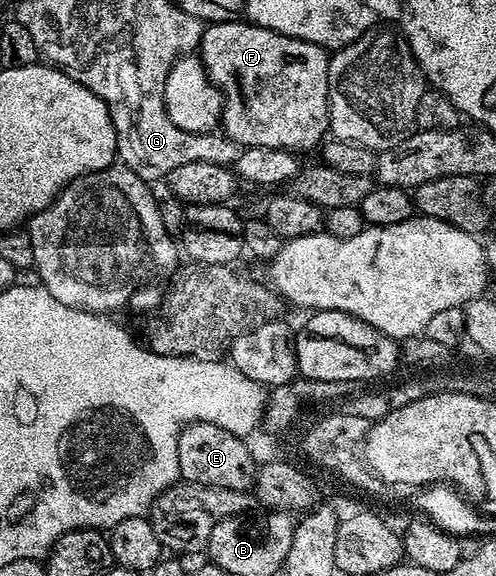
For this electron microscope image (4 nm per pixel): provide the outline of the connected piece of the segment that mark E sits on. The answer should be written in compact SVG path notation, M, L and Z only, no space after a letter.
M206 421L191 423L178 435L178 471L183 482L207 485L209 489L249 490L256 476L256 464L247 442Z

